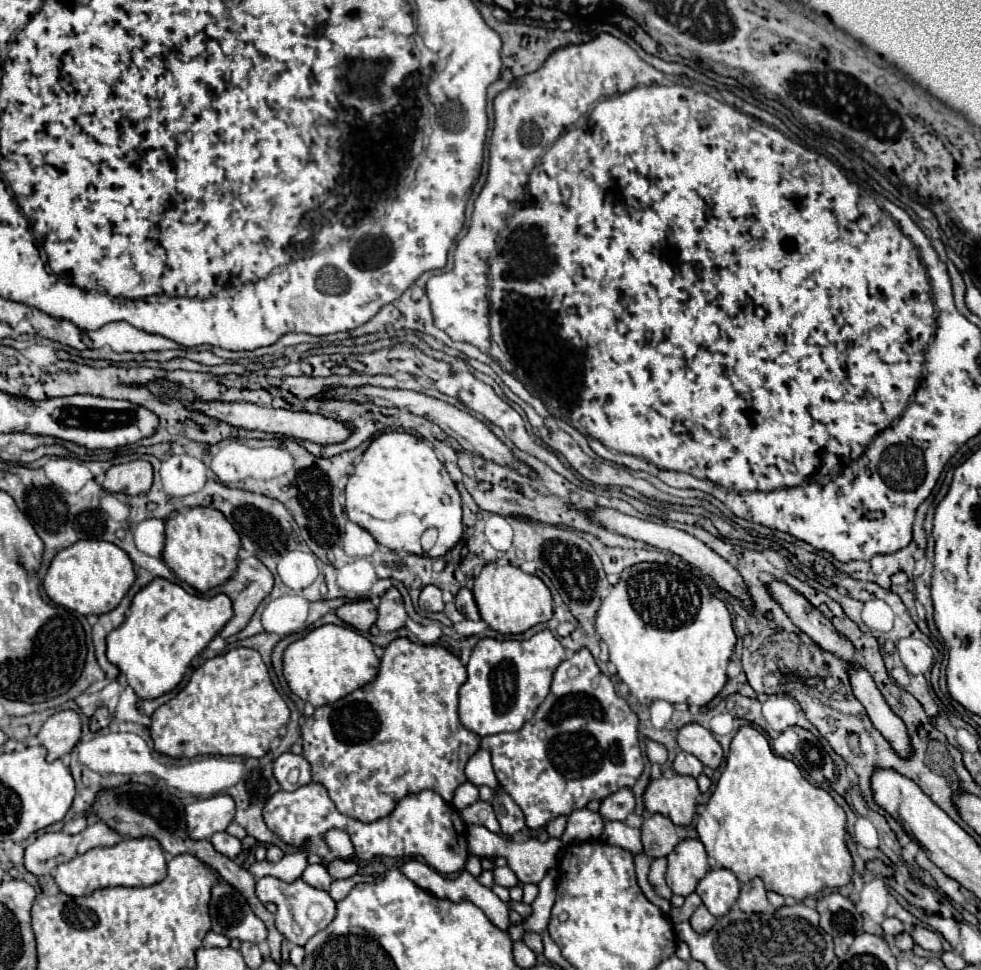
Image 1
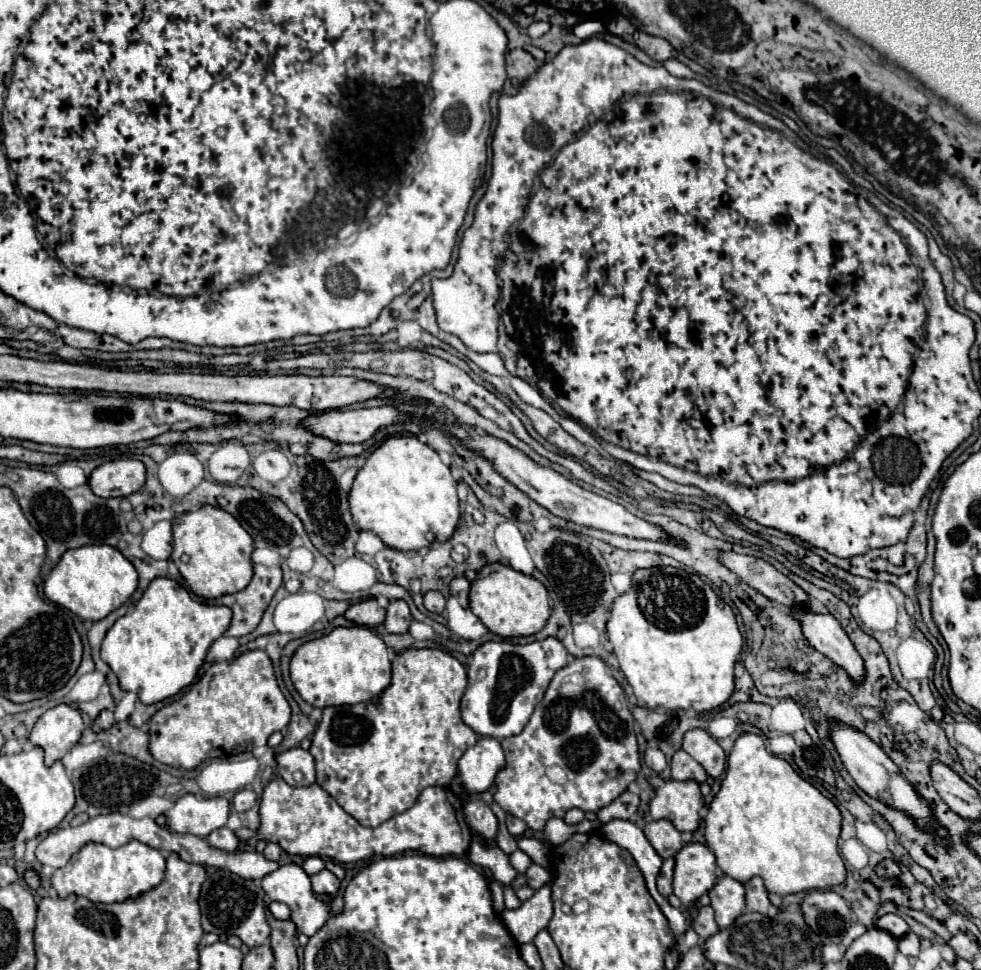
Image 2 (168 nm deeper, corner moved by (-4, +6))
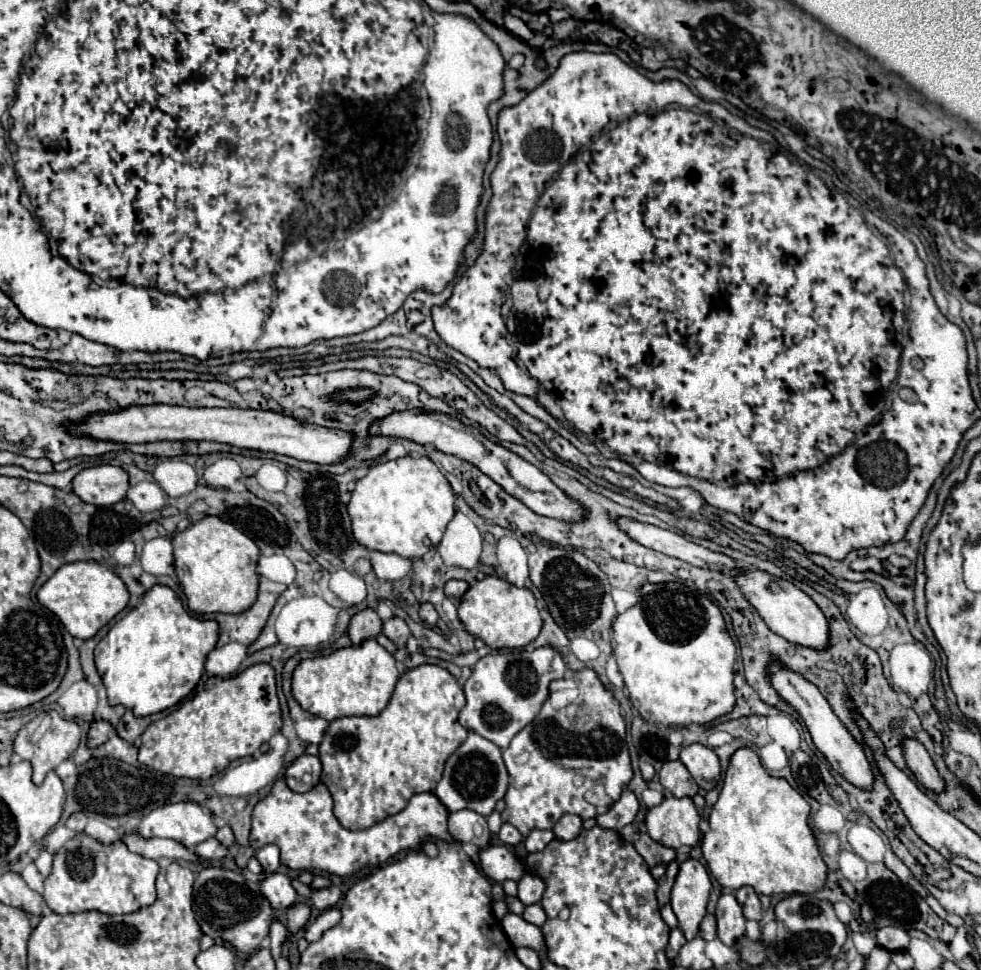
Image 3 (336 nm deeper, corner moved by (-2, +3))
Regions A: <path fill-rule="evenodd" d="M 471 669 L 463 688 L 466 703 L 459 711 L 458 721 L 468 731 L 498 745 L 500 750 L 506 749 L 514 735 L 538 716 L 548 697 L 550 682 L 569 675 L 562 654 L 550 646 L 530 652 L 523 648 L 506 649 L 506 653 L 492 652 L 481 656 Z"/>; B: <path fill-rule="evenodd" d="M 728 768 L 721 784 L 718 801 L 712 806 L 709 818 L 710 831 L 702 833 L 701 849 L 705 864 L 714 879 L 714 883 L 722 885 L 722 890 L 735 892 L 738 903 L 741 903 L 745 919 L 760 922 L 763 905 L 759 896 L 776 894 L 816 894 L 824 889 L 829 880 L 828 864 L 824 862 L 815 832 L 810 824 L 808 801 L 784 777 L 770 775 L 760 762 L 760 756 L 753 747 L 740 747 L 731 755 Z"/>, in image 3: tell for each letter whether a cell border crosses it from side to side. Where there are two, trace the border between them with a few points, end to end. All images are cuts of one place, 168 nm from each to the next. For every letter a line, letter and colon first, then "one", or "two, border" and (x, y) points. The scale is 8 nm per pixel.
A: one
B: two, border (734, 891), (740, 886), (749, 884), (758, 896)

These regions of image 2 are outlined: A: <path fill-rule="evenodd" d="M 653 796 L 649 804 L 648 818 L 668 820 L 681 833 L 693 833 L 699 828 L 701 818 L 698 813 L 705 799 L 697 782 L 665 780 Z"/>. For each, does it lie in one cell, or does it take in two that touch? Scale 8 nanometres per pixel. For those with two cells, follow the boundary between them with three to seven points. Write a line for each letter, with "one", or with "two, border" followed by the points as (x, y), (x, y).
A: one

